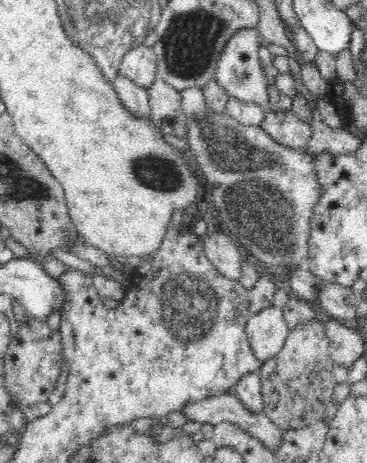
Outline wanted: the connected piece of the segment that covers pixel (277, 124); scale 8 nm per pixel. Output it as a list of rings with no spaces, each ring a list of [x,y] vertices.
[[[266,109],[260,126],[274,141],[290,149],[305,148],[312,136],[312,127],[308,121],[302,121],[294,111]]]

